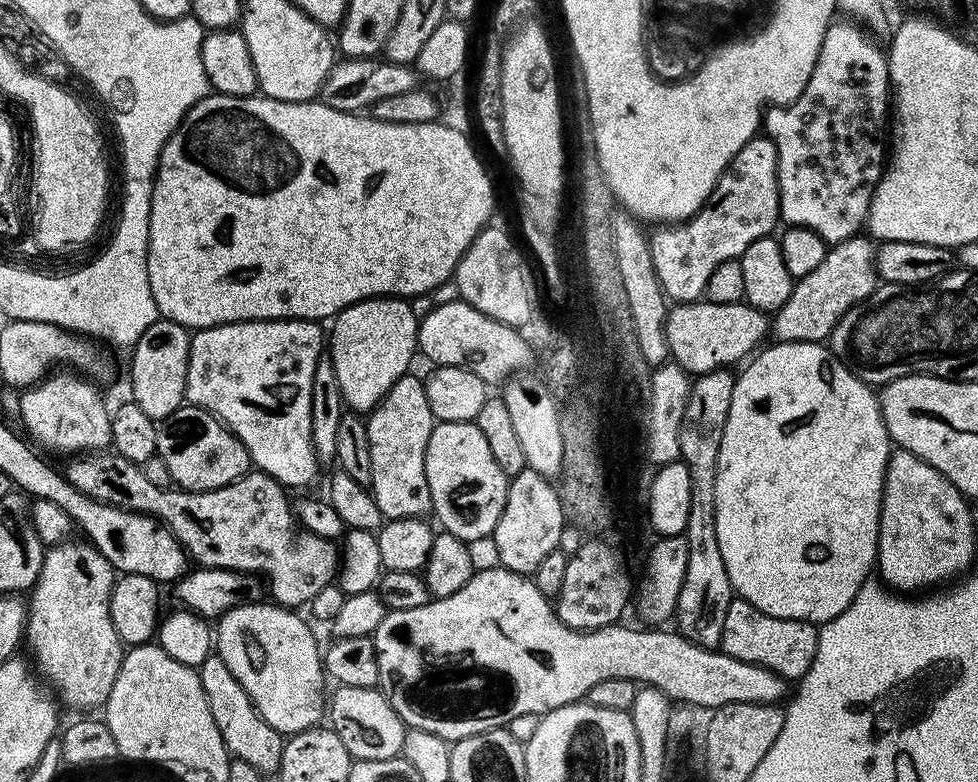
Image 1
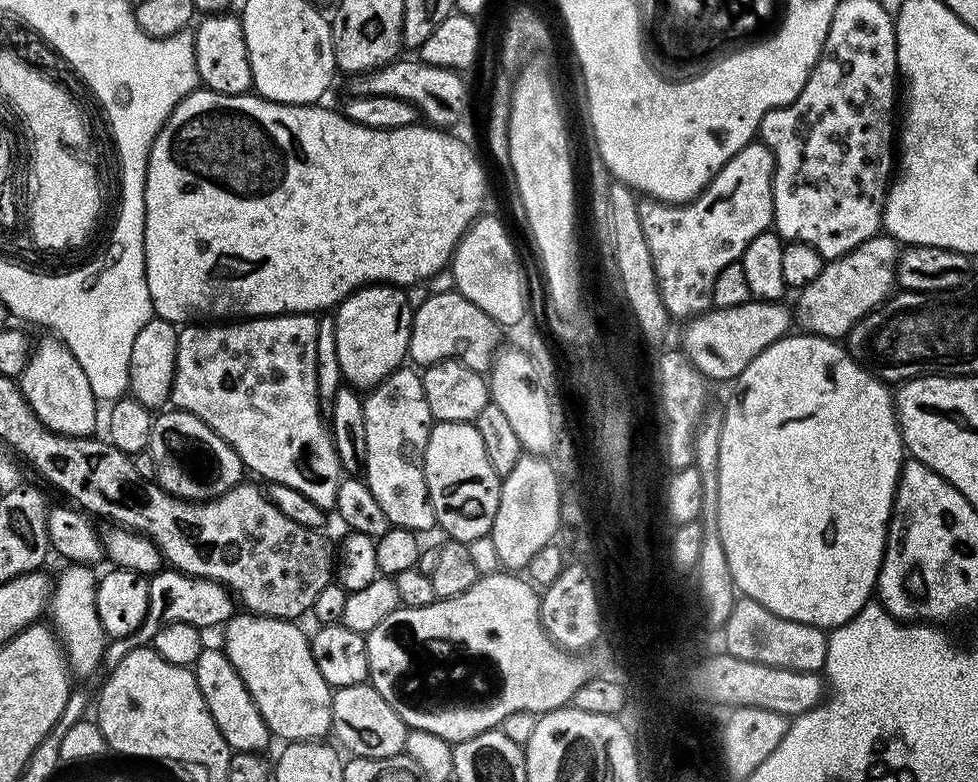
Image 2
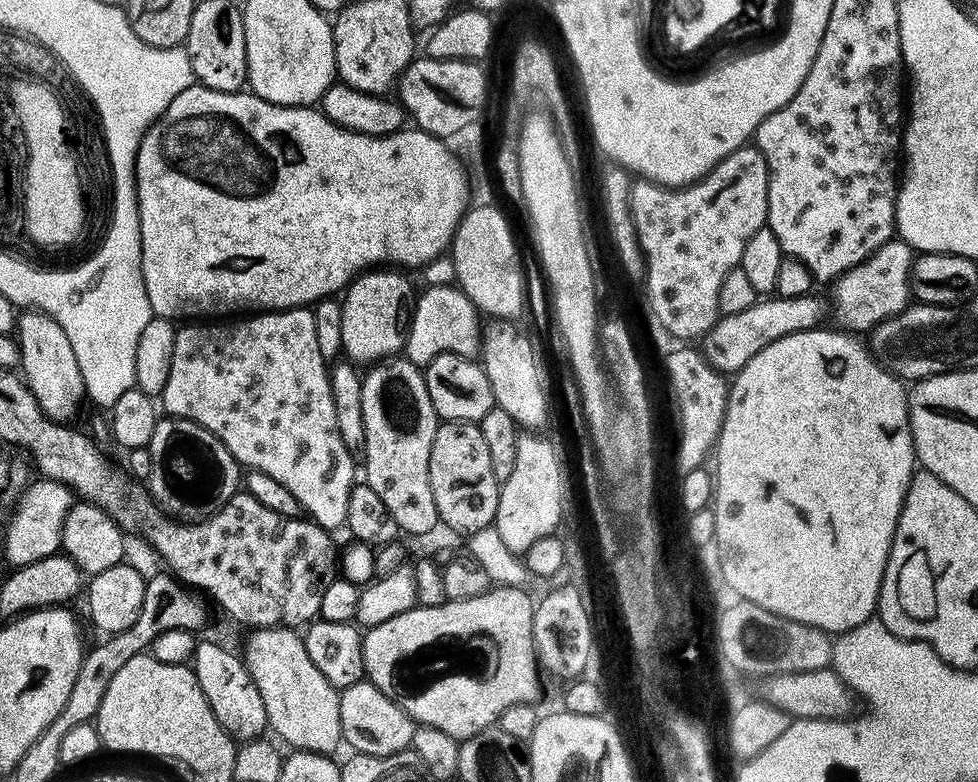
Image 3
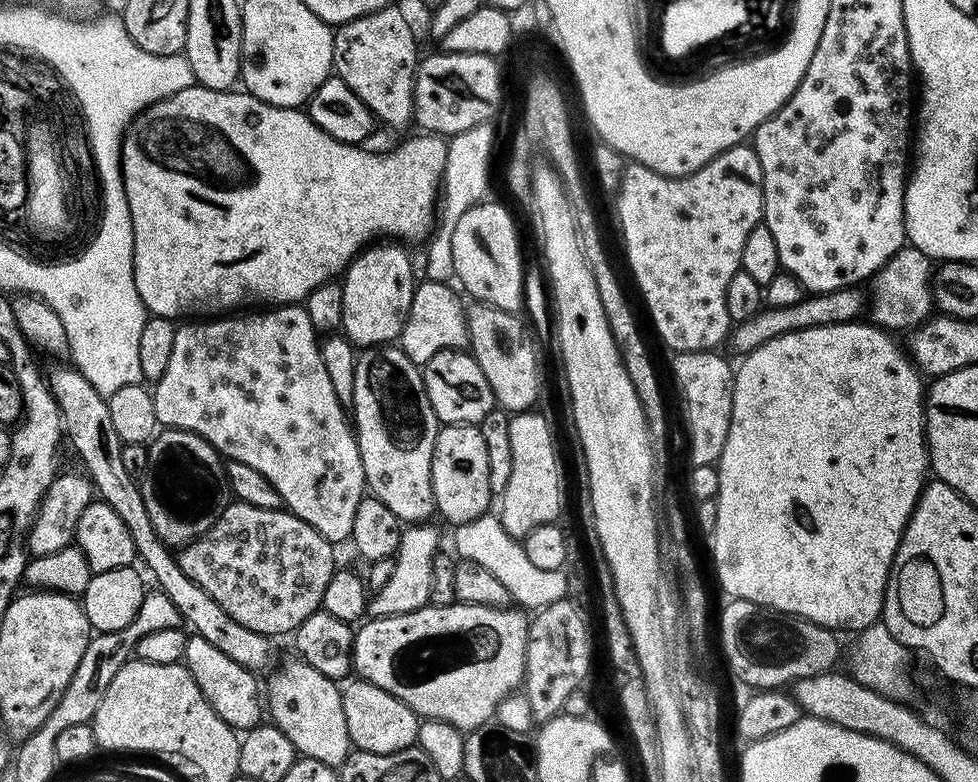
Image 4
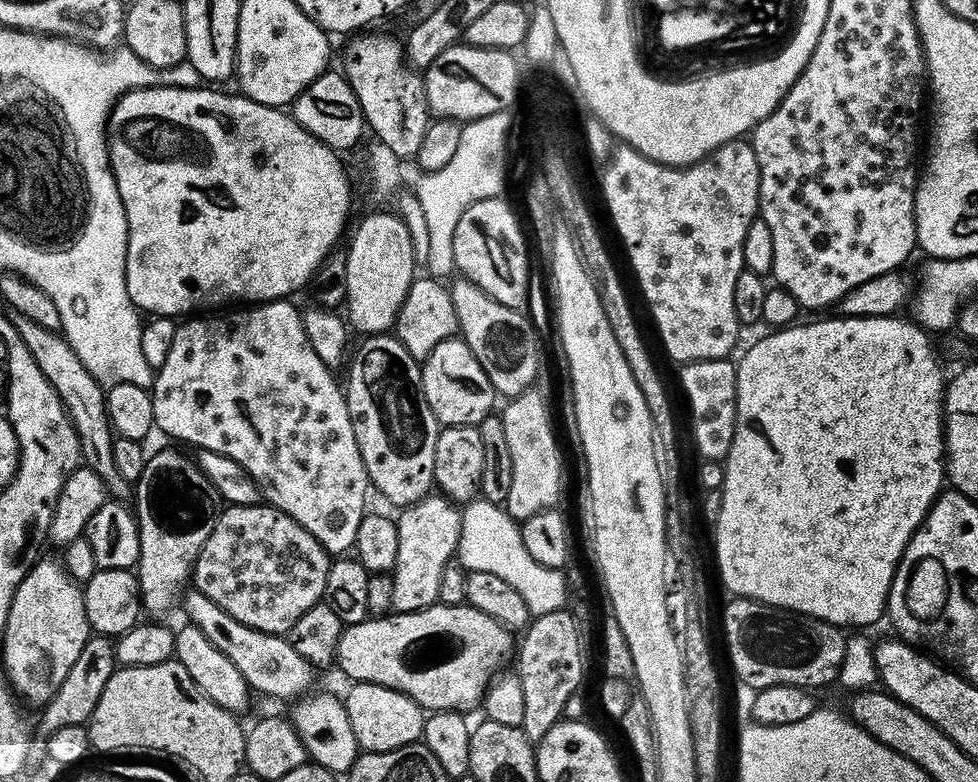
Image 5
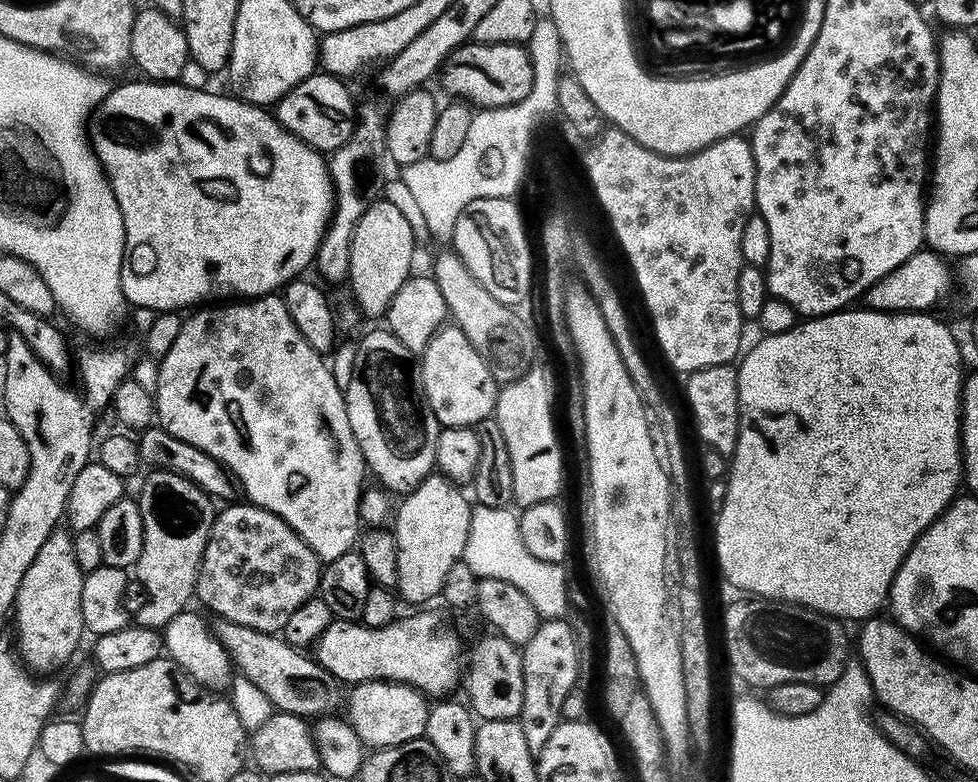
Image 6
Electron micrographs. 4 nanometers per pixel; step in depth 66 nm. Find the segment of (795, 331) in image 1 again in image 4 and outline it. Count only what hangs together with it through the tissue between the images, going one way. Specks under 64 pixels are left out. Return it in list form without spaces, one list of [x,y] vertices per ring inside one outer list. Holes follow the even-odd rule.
[[[905,246],[882,265],[870,281],[870,320],[877,328],[915,330],[933,315],[934,261],[922,250]]]

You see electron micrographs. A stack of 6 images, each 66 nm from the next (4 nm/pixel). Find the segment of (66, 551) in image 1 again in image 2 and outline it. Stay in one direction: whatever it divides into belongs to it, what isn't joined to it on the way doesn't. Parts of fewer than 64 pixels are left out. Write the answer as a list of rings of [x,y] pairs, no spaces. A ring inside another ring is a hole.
[[[69,563],[68,568],[56,576],[50,601],[52,612],[51,627],[64,649],[69,669],[80,676],[88,676],[96,667],[104,664],[104,649],[106,637],[102,630],[102,622],[98,622],[98,606],[96,605],[97,573],[87,564]]]

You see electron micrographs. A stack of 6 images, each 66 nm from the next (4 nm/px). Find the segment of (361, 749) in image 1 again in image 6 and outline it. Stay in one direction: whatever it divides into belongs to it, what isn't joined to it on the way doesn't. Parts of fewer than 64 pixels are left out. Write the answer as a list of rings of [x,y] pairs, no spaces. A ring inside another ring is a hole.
[[[367,680],[349,692],[352,693],[346,696],[346,719],[369,749],[389,748],[423,737],[430,700],[414,686],[400,684],[397,680]]]

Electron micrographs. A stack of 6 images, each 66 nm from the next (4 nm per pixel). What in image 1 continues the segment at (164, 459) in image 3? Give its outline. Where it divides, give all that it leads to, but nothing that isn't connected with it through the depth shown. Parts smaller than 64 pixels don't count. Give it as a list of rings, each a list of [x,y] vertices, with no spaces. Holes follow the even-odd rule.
[[[182,406],[174,410],[166,419],[156,425],[156,455],[162,458],[162,462],[168,471],[168,479],[175,487],[186,492],[209,492],[218,490],[230,482],[237,480],[249,471],[250,461],[246,446],[233,432],[228,431],[216,417],[211,416],[206,410],[191,406]]]

